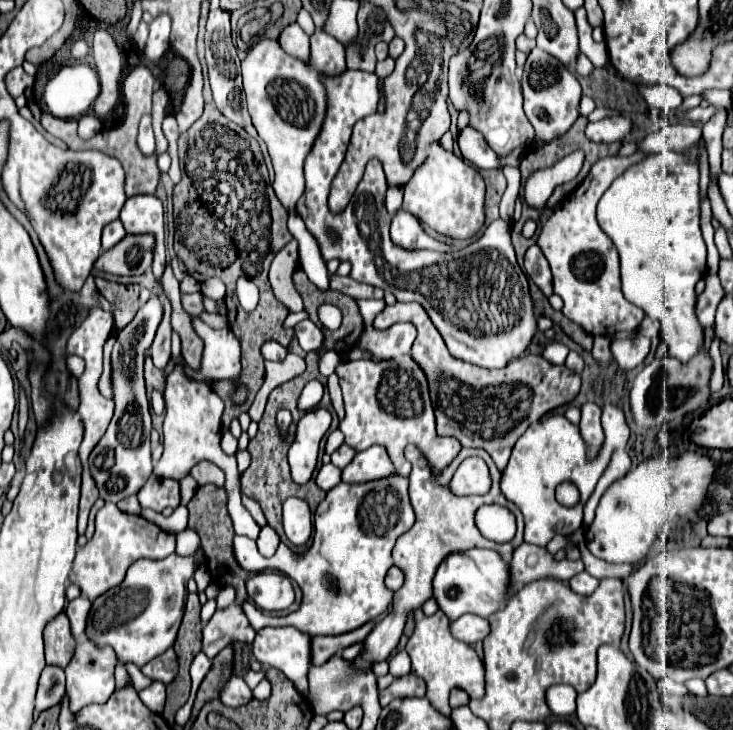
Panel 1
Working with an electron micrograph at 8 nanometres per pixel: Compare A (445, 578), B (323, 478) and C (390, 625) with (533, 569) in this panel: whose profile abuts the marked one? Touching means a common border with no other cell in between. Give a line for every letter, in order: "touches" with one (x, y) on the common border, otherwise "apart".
A: touches (508, 577)
B: apart
C: touches (513, 551)

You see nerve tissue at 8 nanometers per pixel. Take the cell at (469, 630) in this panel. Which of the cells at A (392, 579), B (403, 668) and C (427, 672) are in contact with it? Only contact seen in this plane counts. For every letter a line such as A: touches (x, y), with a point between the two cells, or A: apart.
A: apart
B: apart
C: touches (456, 637)

